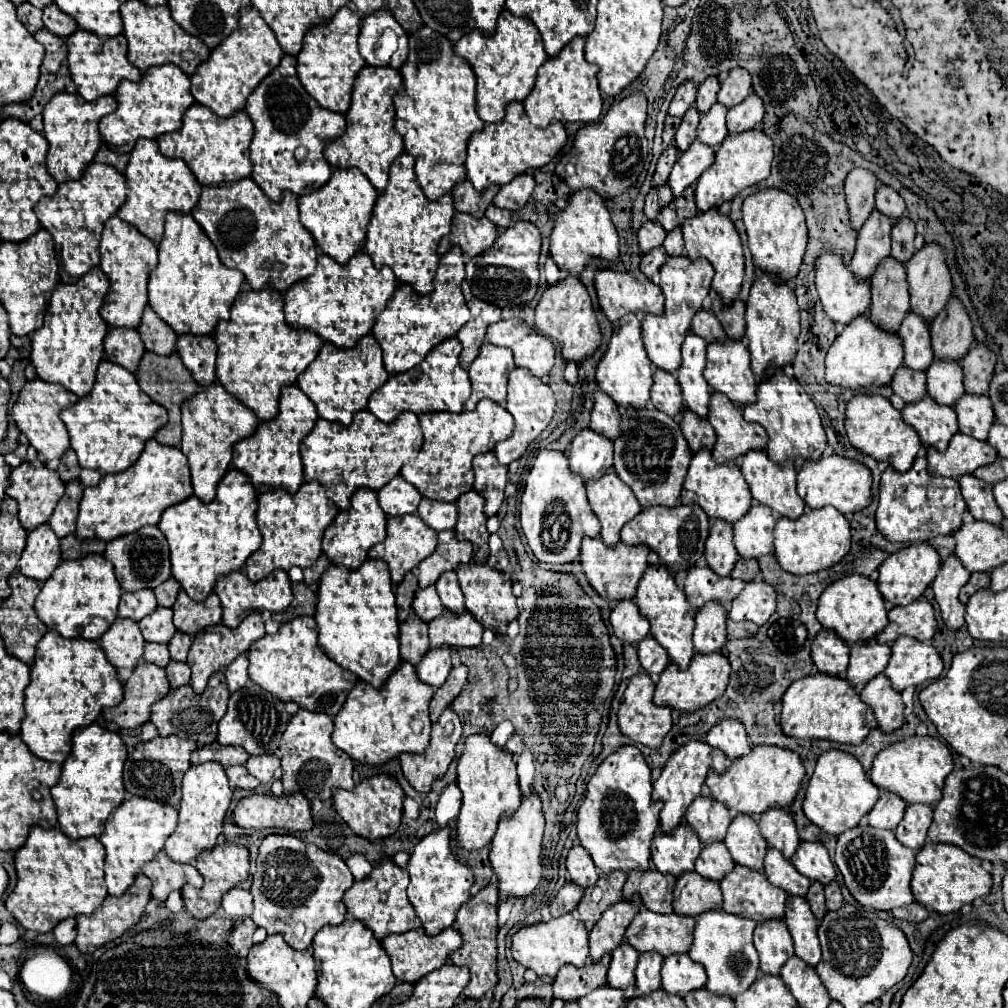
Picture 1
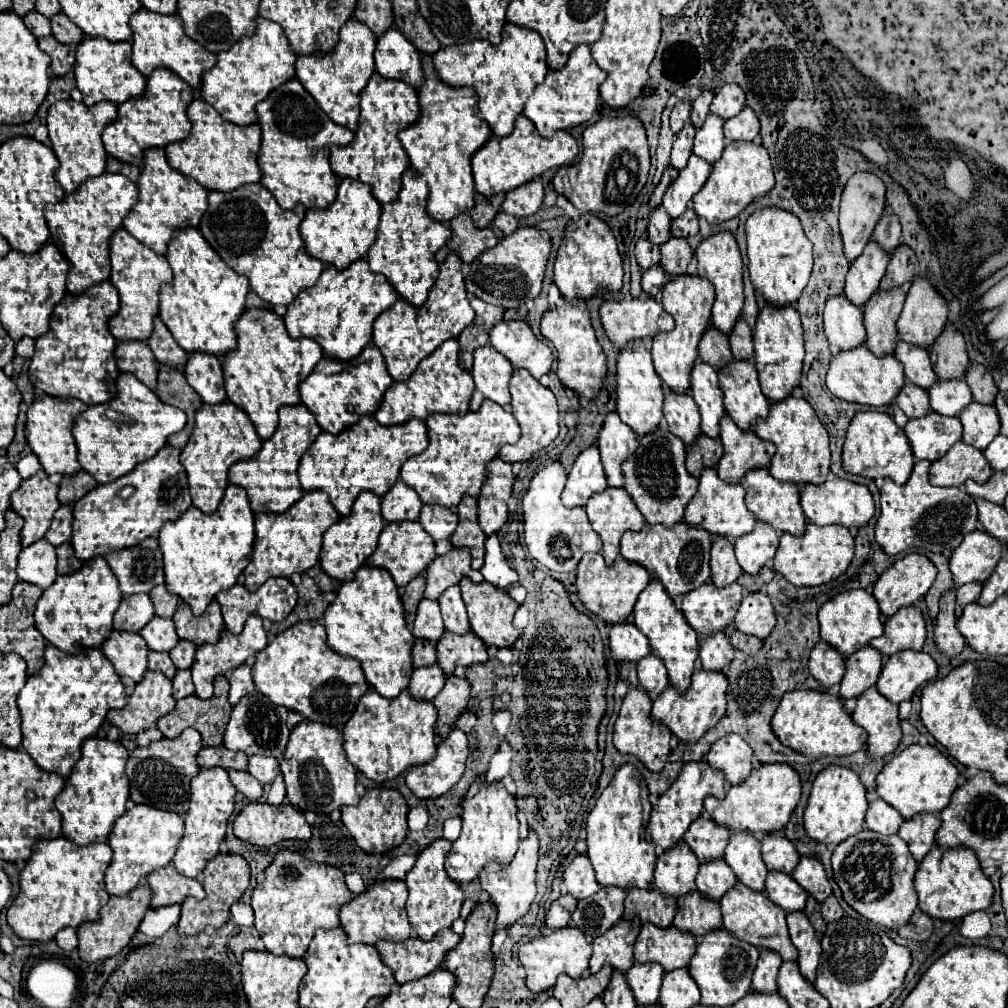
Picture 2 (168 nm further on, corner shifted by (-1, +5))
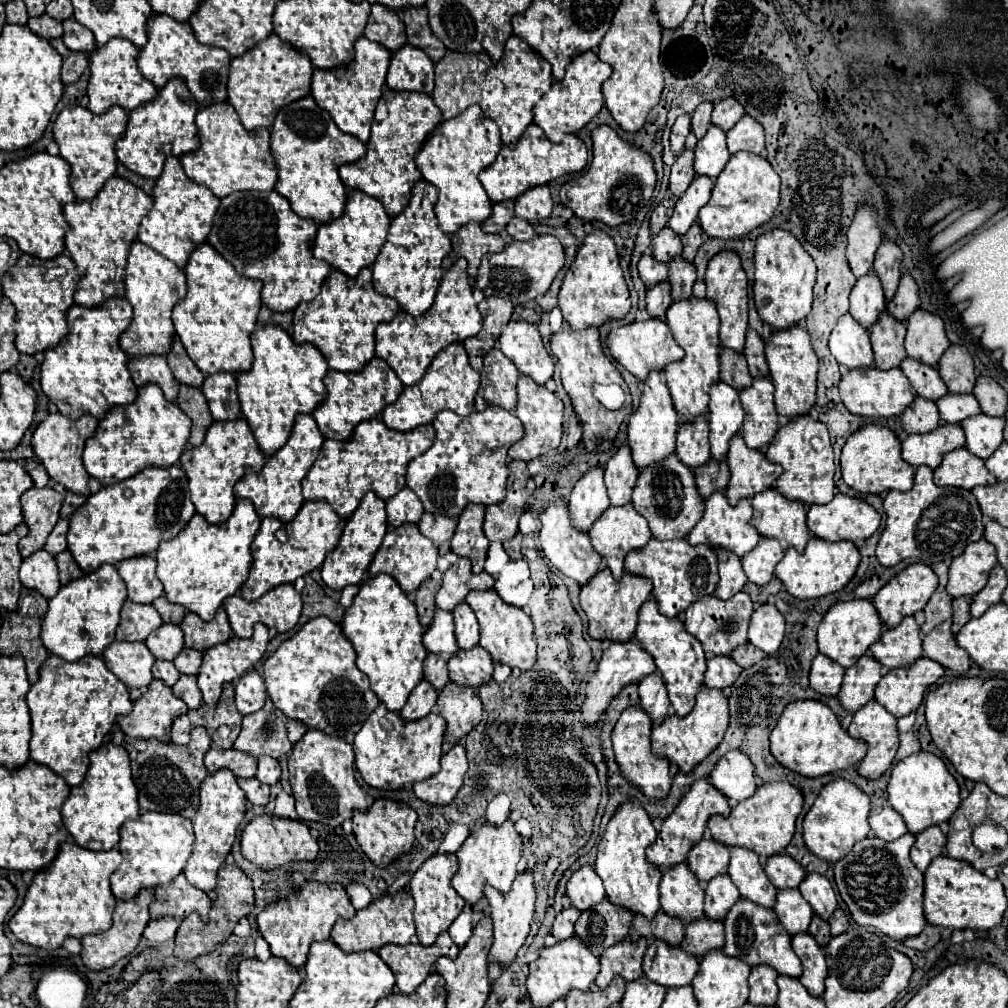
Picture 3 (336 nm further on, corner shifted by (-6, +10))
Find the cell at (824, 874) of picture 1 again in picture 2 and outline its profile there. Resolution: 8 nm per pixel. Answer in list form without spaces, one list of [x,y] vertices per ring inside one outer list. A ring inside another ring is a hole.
[[[802,857],[798,867],[794,869],[792,877],[818,903],[822,903],[832,893],[828,877],[826,877],[826,871],[824,871],[824,865],[818,859]]]

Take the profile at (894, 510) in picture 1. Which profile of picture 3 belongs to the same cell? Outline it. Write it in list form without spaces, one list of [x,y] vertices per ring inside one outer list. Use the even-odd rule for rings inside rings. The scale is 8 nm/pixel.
[[[919,466],[915,482],[909,492],[889,490],[885,496],[885,530],[879,536],[877,560],[883,566],[895,566],[901,560],[917,562],[945,562],[947,566],[959,556],[965,546],[983,536],[983,516],[977,508],[977,500],[963,488],[945,488],[933,482],[933,470]]]

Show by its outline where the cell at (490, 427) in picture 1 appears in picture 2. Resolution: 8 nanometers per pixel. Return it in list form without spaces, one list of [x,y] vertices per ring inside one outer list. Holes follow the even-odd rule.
[[[484,401],[480,411],[476,413],[434,413],[426,419],[426,427],[430,437],[428,449],[406,461],[402,465],[400,477],[408,487],[418,493],[422,503],[442,505],[448,509],[456,507],[464,495],[472,495],[478,499],[480,489],[488,477],[486,463],[490,463],[498,455],[502,445],[516,443],[520,437],[520,427],[514,415],[494,401]]]

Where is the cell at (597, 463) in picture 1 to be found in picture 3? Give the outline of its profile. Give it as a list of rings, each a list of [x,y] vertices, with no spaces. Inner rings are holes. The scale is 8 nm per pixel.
[[[591,468],[577,480],[569,496],[573,526],[587,532],[597,520],[597,516],[607,508],[609,496],[603,484],[603,468]]]

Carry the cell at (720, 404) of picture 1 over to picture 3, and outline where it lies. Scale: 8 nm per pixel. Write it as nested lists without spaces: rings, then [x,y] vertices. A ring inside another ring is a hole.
[[[733,436],[727,452],[727,464],[731,470],[725,496],[729,504],[737,504],[739,498],[751,498],[765,488],[771,488],[781,474],[781,466],[765,458],[757,448],[747,448],[743,436]]]

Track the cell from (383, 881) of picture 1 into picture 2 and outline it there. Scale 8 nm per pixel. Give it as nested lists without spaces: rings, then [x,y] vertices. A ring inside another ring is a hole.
[[[376,881],[368,887],[366,893],[356,895],[348,905],[340,909],[340,927],[344,929],[348,943],[376,945],[376,941],[406,941],[412,937],[412,927],[406,915],[408,889],[404,881]]]

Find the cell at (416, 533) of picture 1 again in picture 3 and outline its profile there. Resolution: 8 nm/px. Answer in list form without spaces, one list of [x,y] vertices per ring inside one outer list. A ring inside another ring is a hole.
[[[401,524],[401,528],[393,528],[385,534],[383,544],[379,546],[369,566],[369,574],[371,576],[379,572],[391,574],[405,592],[413,592],[437,568],[437,556],[439,556],[439,548],[427,536],[423,536],[415,524]]]

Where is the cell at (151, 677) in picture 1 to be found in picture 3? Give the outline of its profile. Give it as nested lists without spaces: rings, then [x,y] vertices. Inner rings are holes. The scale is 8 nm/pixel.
[[[155,678],[147,686],[147,692],[133,702],[133,710],[127,716],[119,716],[117,724],[127,736],[169,742],[173,718],[185,712],[187,706],[173,694],[173,690]]]

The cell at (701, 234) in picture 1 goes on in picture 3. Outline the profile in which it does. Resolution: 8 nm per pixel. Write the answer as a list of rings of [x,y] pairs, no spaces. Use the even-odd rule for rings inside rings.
[[[721,250],[713,260],[709,260],[709,268],[705,272],[705,284],[707,284],[707,296],[715,300],[717,312],[721,318],[721,344],[727,348],[733,348],[737,352],[743,350],[745,344],[745,332],[747,332],[747,276],[741,266],[741,258],[733,250]]]

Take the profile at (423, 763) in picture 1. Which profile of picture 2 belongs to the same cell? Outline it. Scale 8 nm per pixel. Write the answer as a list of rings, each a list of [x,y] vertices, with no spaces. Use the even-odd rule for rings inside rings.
[[[452,729],[452,735],[448,735],[448,741],[438,745],[438,753],[432,763],[428,765],[416,765],[416,769],[408,769],[406,773],[406,785],[418,799],[430,799],[430,797],[442,797],[448,793],[458,779],[462,777],[466,769],[466,757],[468,757],[468,739],[460,729]]]

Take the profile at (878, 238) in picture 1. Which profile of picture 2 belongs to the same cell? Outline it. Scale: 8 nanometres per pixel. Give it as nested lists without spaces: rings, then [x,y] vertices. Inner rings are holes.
[[[870,241],[862,257],[856,259],[854,265],[850,265],[846,277],[846,299],[856,307],[866,305],[878,289],[880,279],[886,273],[886,265],[888,257],[884,257],[884,253],[880,253],[880,249],[876,249],[876,245],[872,245]]]

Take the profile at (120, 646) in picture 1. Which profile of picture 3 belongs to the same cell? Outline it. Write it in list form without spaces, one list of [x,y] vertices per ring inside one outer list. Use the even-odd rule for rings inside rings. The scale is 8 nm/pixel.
[[[115,640],[105,648],[103,660],[107,668],[127,684],[127,688],[145,688],[153,680],[151,666],[155,656],[145,648],[145,642]]]

